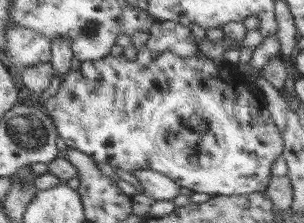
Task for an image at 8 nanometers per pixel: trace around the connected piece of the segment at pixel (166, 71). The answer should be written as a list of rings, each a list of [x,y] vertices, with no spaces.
[[[157,20],[149,27],[149,32],[148,43],[137,49],[135,61],[127,59],[123,54],[119,56],[107,54],[104,58],[98,60],[82,61],[79,69],[70,68],[57,93],[42,103],[47,109],[47,115],[53,119],[59,137],[63,138],[67,147],[93,157],[96,163],[108,163],[113,168],[119,167],[121,171],[127,171],[127,173],[135,173],[139,169],[151,169],[169,177],[181,188],[187,188],[195,193],[227,196],[265,191],[272,179],[271,169],[273,164],[279,156],[283,155],[283,148],[285,147],[283,147],[281,133],[273,123],[259,89],[256,85],[253,85],[253,91],[249,91],[247,89],[248,82],[242,72],[237,71],[227,61],[218,63],[201,53],[199,47],[197,47],[197,40],[189,27],[174,21]]]

